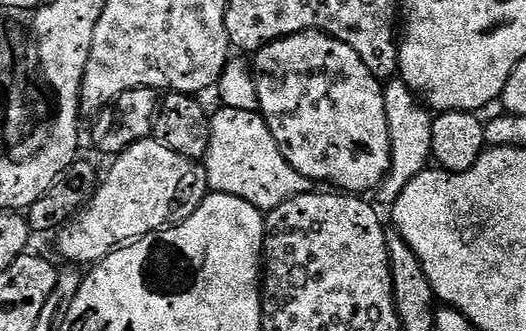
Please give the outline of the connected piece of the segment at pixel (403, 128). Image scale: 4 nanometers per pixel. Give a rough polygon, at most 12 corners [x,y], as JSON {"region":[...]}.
{"region":[[390,81],[384,109],[390,174],[376,195],[392,205],[432,156],[431,112]]}

